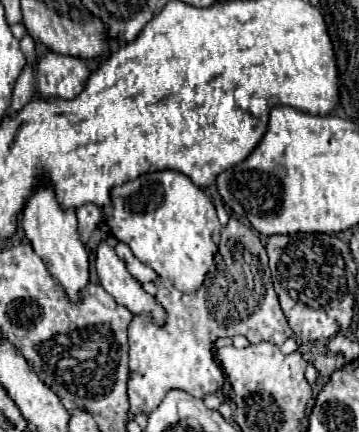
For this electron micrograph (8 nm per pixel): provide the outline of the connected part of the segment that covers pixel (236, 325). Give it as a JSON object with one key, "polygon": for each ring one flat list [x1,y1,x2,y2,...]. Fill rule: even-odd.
{"polygon":[[231,218,229,224,221,232,221,246,219,254,223,258,223,270,215,270,215,274,209,274,203,286,193,294,179,292,169,280,157,278,157,294,155,298,159,304,167,310,167,322,165,326,157,326,153,320,147,320,145,316,133,316,127,336,129,336,129,382,127,382,127,396,129,396,129,410,133,414,145,414,149,416,165,398,165,394,173,388,185,390,187,394,195,398,203,398,207,394,213,394,223,388,225,377,223,370,213,358,213,342,221,336,237,336,243,334,249,338,251,344,257,342,273,342,281,346,287,338,293,336,287,318,279,306,279,298,273,290,271,272,267,268,267,252,265,246,259,240,259,234,249,226,239,222,237,218]]}

